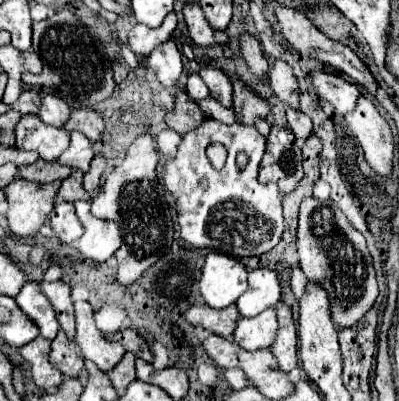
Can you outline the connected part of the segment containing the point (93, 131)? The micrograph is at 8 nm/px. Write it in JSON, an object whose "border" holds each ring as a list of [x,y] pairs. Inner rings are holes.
{"border":[[[80,108],[80,110],[72,112],[72,116],[64,128],[68,132],[80,130],[90,142],[96,142],[96,140],[100,140],[102,132],[104,132],[104,118],[100,112],[96,112],[92,108]]]}

